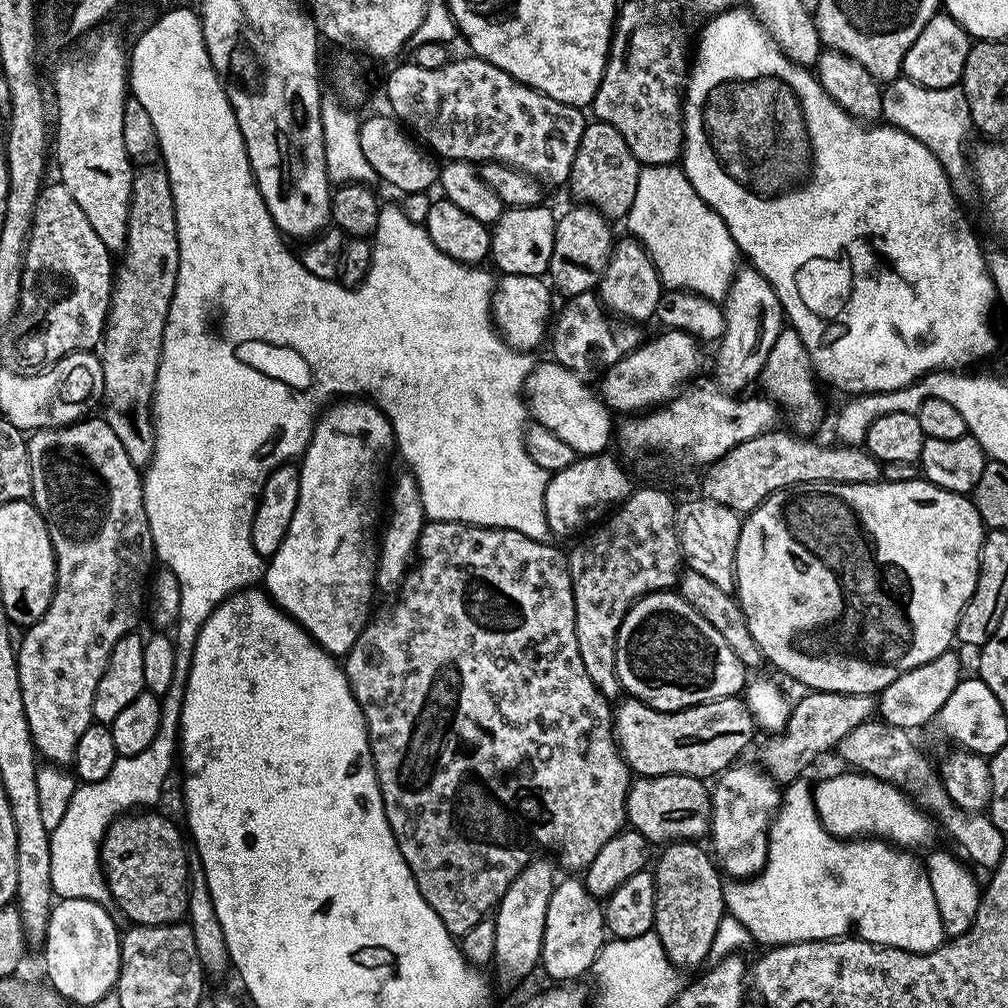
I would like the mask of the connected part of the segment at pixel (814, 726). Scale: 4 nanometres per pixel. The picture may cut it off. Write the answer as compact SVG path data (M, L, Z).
M809 691L800 701L792 704L786 726L780 732L769 735L760 752L759 763L773 780L787 786L805 775L808 767L823 752L835 749L863 720L873 719L878 708L875 695L846 694L845 692Z

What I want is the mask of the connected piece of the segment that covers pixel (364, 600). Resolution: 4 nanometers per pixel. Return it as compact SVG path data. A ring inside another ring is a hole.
M368 398L341 399L317 419L312 440L298 464L300 493L294 518L290 518L286 538L282 538L278 550L267 561L262 577L263 591L272 597L272 603L297 620L320 647L337 658L348 655L370 619L378 544L368 527L372 524L372 503L376 500L375 480L384 468L384 451L393 444L388 416Z

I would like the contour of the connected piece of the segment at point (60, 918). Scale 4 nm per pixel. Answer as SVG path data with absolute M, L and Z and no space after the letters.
M82 898L63 900L53 903L46 938L42 945L44 951L44 968L48 971L48 980L68 1000L76 1004L95 1006L99 1000L106 998L116 987L120 973L120 938L121 929L116 929L111 911L98 901L84 901Z

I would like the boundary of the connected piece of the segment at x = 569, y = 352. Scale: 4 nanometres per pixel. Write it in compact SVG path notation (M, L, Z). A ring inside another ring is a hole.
M595 291L583 292L577 296L569 296L563 301L564 309L559 312L554 320L554 327L550 332L552 348L556 351L555 363L565 364L573 370L580 370L584 364L584 352L592 352L596 360L601 360L605 366L613 366L619 363L622 357L620 350L620 336L624 340L632 340L636 336L635 327L622 327L619 319L613 318L600 302L600 297ZM556 324L556 329L555 328Z

